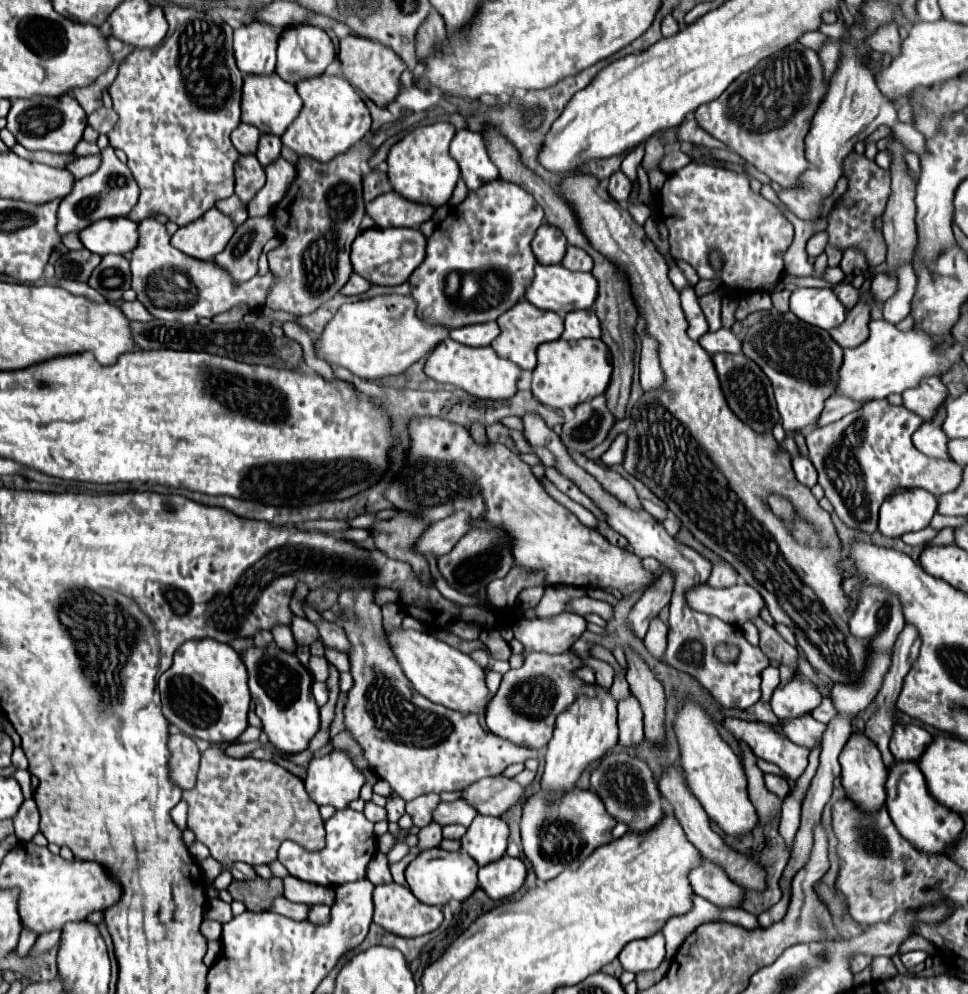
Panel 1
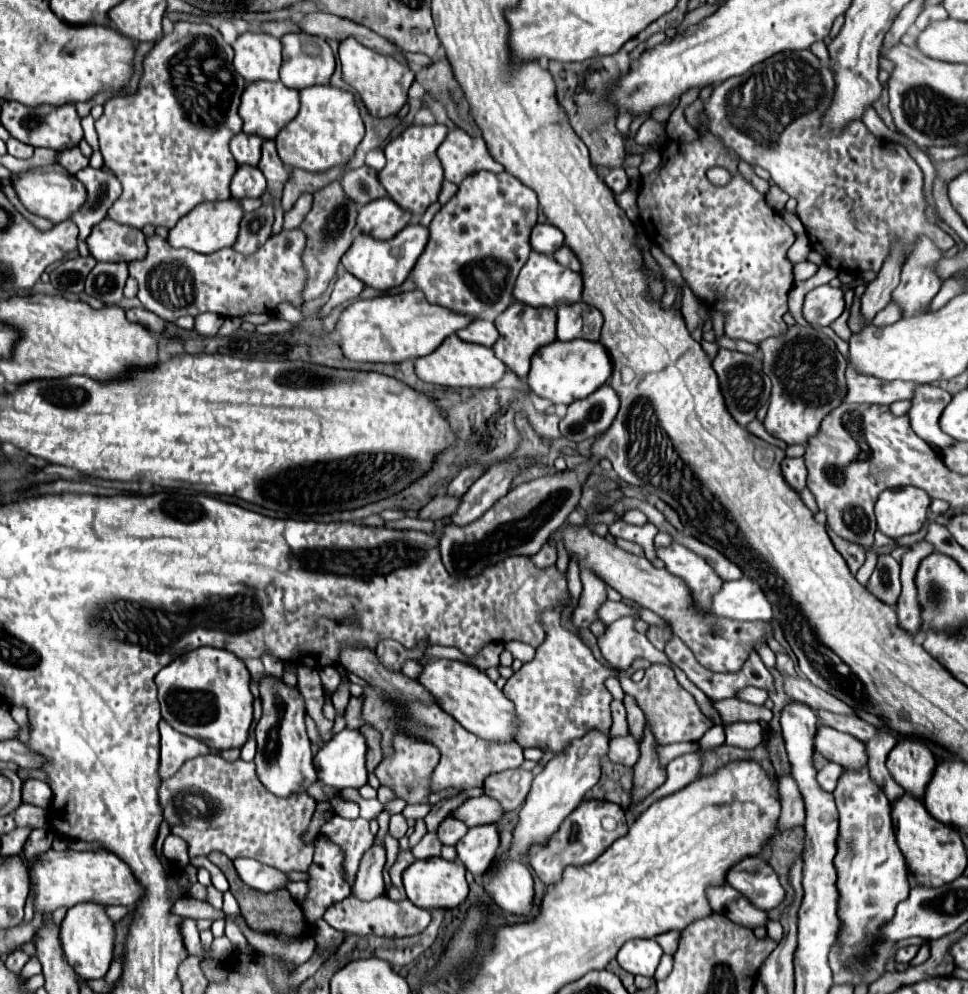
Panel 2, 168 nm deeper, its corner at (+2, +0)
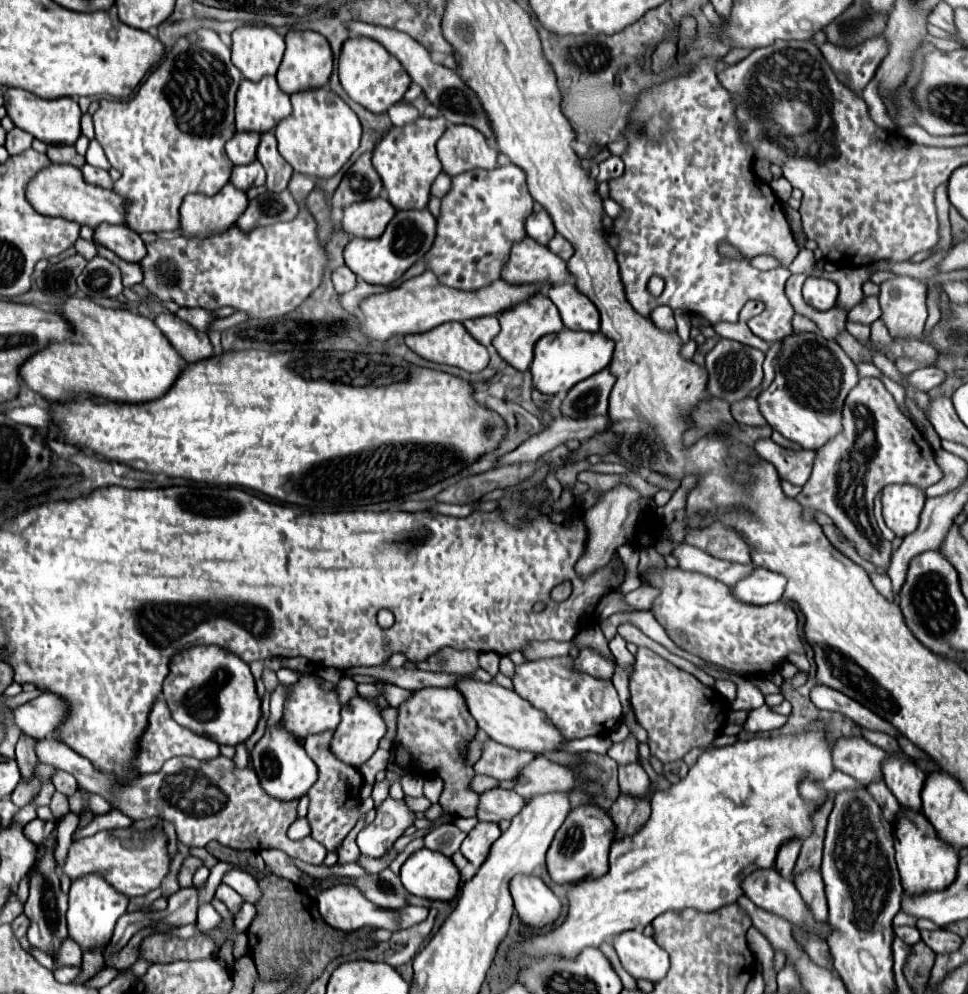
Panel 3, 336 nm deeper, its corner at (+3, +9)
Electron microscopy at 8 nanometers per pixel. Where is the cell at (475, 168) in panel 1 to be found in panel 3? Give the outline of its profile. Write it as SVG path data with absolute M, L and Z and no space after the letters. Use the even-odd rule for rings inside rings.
M449 126L437 140L437 156L443 172L457 176L473 168L497 168L497 150L487 144L487 138L471 126Z

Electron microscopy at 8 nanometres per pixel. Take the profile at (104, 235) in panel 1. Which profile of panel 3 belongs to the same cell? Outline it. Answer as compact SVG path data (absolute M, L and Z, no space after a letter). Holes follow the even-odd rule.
M101 224L95 230L93 240L99 242L101 246L109 248L111 252L115 252L125 262L139 262L147 254L145 244L139 238L139 234L123 224L119 224L119 226Z

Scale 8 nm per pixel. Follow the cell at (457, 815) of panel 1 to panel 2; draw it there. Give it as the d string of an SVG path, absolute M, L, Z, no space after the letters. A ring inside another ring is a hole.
M474 797L464 801L458 809L454 809L450 813L450 817L460 819L462 823L466 823L468 827L474 825L486 825L486 823L496 823L500 817L504 815L504 811L500 809L498 801L494 801L492 797Z

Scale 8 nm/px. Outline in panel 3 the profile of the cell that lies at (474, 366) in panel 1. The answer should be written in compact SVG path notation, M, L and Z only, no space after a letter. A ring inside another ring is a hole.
M445 322L429 332L423 334L413 334L413 336L403 336L405 344L419 354L425 360L437 362L437 364L449 364L449 366L457 366L463 368L467 372L481 372L487 364L489 364L489 352L485 346L481 346L467 330L461 322Z

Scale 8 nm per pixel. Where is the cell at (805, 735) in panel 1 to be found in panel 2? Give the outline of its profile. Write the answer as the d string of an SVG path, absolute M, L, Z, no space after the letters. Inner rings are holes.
M818 727L814 735L814 749L844 769L860 769L868 761L862 741L832 727Z

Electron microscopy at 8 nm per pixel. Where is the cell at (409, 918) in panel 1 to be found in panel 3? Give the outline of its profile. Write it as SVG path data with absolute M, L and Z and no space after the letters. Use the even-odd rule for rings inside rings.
M335 886L335 888L329 888L329 890L323 890L319 896L317 896L317 902L319 902L319 914L321 918L333 926L335 930L343 930L343 932L353 932L361 926L375 926L375 928L387 928L391 932L395 930L401 930L401 928L409 928L413 924L419 924L421 920L427 918L429 910L427 908L421 908L421 906L407 906L403 910L385 910L385 908L379 908L375 906L373 902L369 902L357 888L353 886Z

